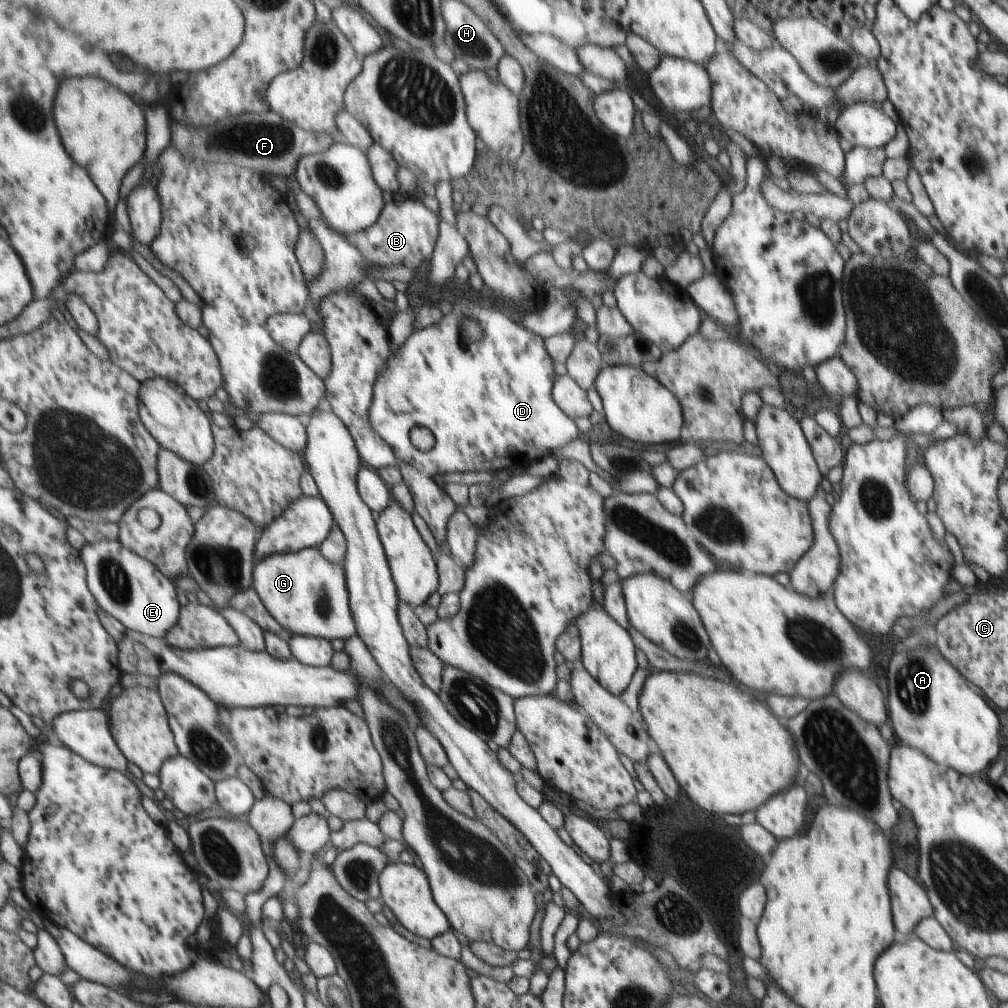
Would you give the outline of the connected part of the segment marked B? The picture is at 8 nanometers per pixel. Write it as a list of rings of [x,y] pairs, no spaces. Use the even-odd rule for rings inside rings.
[[[404,200],[400,204],[386,204],[377,223],[360,233],[348,235],[350,244],[360,250],[360,254],[374,264],[382,267],[406,266],[419,268],[424,260],[429,260],[439,234],[440,215],[424,205],[420,200]]]

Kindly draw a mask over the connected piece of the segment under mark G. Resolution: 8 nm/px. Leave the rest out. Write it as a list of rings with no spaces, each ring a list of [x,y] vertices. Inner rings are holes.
[[[320,547],[298,553],[270,554],[268,558],[255,562],[252,586],[262,596],[267,610],[292,636],[328,638],[340,645],[357,634],[346,568],[326,558]]]

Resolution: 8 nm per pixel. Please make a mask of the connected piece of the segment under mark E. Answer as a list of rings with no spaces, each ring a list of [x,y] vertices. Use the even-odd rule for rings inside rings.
[[[119,538],[87,543],[82,552],[89,572],[89,585],[98,603],[126,628],[164,638],[178,625],[183,608],[179,588],[154,562],[126,548]]]

